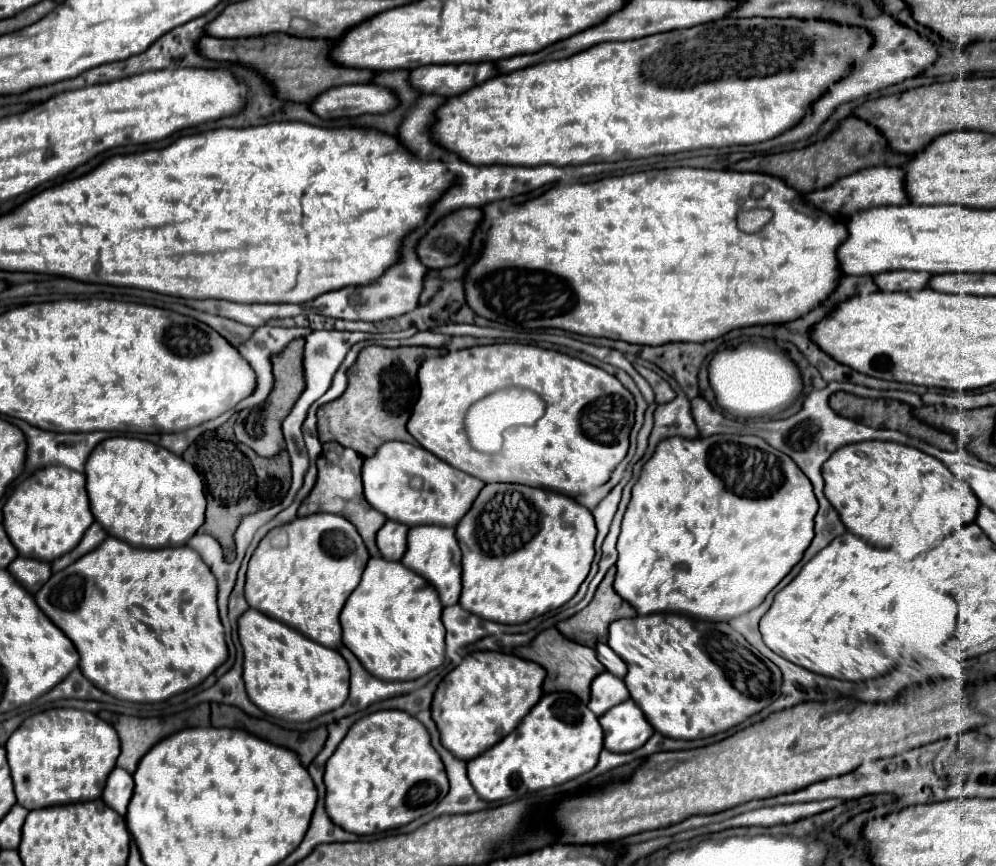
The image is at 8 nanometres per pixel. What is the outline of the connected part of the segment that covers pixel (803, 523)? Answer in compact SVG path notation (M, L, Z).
M717 434L709 438L671 438L663 440L655 454L645 462L639 482L633 486L633 498L623 516L621 534L617 540L617 576L615 576L615 592L627 600L637 614L655 614L655 612L673 612L683 614L697 620L709 622L729 622L753 608L757 608L765 596L789 574L789 570L803 558L803 552L813 540L813 518L817 514L817 498L813 494L813 486L809 478L799 470L799 466L783 452L771 448L765 440L757 436L735 436L735 434Z

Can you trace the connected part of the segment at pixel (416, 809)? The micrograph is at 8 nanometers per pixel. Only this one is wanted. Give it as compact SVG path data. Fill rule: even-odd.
M381 710L357 720L341 740L339 748L327 760L323 782L327 788L327 814L335 824L353 834L377 834L389 828L405 826L411 820L431 812L449 792L443 762L431 746L425 726L403 710Z

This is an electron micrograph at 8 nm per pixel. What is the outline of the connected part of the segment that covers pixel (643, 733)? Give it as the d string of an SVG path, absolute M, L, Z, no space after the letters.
M629 698L613 706L599 718L605 736L605 748L611 752L633 752L641 748L653 734L639 706Z

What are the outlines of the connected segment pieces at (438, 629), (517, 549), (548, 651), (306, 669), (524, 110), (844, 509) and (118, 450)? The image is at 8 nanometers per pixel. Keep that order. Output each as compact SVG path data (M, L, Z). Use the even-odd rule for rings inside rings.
M371 558L357 590L347 598L345 608L341 610L343 626L343 644L359 658L363 668L381 680L417 680L427 672L441 666L445 658L445 626L441 620L443 604L419 574L411 572L401 562L389 562L385 558Z
M485 484L483 492L477 496L477 500L471 506L471 510L467 512L467 516L463 516L463 520L457 524L455 532L457 532L459 546L463 550L463 592L461 592L459 604L463 608L467 608L471 614L483 616L485 620L503 622L503 624L523 624L523 622L529 622L531 618L537 618L537 616L541 616L549 610L555 610L555 608L563 606L565 602L569 602L577 594L579 586L583 584L583 580L589 574L589 568L591 568L591 562L593 562L593 556L595 556L593 542L595 542L595 536L597 536L593 514L585 506L577 504L573 498L563 496L559 492L533 488L533 486L525 486L525 484Z
M549 628L549 630L543 630L531 644L527 646L519 646L513 650L515 656L519 658L527 658L527 660L533 660L537 664L541 664L545 670L547 670L547 678L543 682L543 692L555 692L555 690L569 690L571 694L577 694L583 702L589 702L589 686L591 686L591 680L605 672L603 664L597 660L597 654L593 648L587 648L587 646L581 646L581 644L575 644L567 638L563 638L559 634L557 628ZM571 646L577 646L571 648Z
M253 608L239 618L239 640L245 650L243 680L247 696L265 714L287 722L309 722L347 700L349 668L337 650L325 648Z
M723 18L707 24L699 24L687 30L671 30L663 34L645 36L639 40L627 42L603 42L589 50L583 50L571 58L551 60L543 64L535 64L531 68L523 68L511 74L499 74L495 80L487 80L487 84L479 84L479 88L471 88L463 96L449 98L437 110L435 122L435 140L445 148L457 152L463 160L471 164L515 164L515 166L535 166L535 164L589 164L589 162L615 162L615 160L633 160L633 158L647 158L657 154L675 154L685 150L697 148L721 148L733 144L757 144L771 140L791 128L795 128L805 116L811 114L811 106L827 94L827 90L853 74L855 64L859 62L859 50L869 50L875 44L873 34L861 26L839 24L833 20L819 20L819 18Z
M857 442L839 448L827 464L823 464L823 480L825 496L839 512L839 518L849 532L861 536L871 546L901 550L911 558L935 546L955 528L971 524L975 520L975 512L979 510L979 500L971 492L969 484L959 480L943 462L917 448L897 442Z
M127 436L103 440L85 464L91 512L109 536L139 548L183 546L205 520L207 500L195 468L167 448Z

